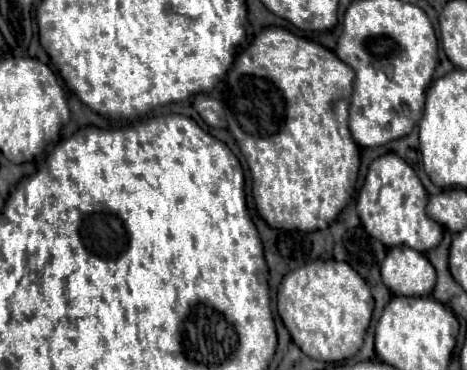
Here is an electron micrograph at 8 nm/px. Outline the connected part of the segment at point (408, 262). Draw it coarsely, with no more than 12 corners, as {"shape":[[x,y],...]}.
{"shape":[[409,246],[389,248],[381,280],[395,296],[429,296],[435,268]]}

